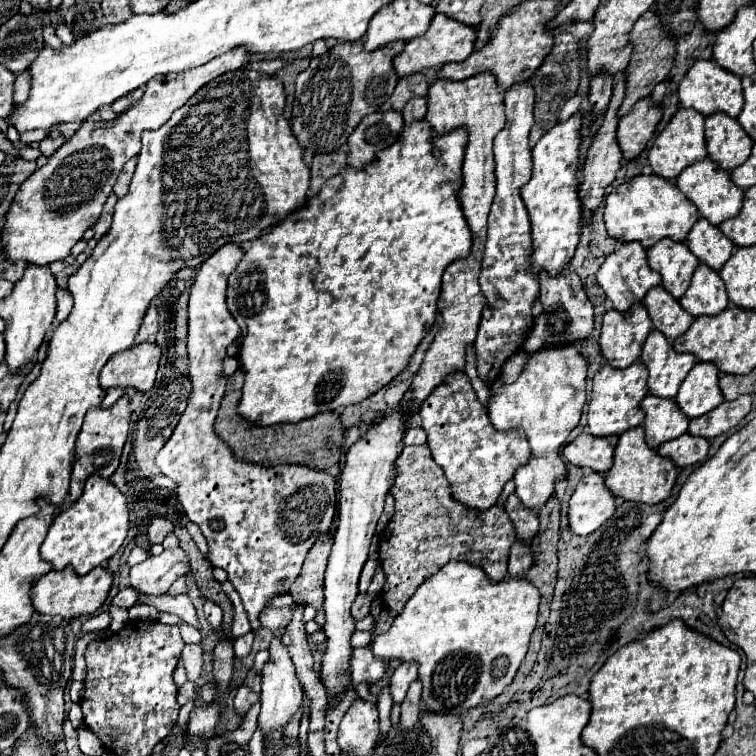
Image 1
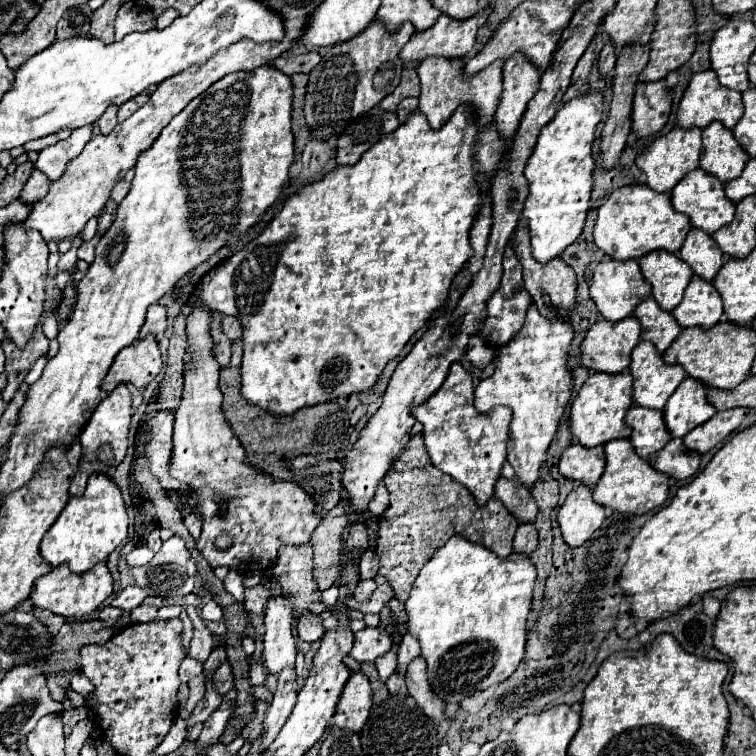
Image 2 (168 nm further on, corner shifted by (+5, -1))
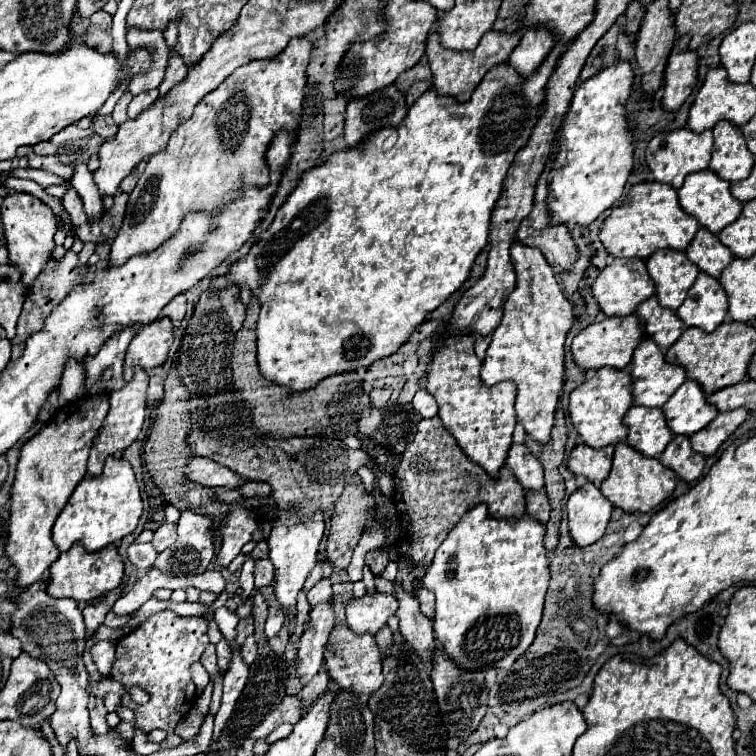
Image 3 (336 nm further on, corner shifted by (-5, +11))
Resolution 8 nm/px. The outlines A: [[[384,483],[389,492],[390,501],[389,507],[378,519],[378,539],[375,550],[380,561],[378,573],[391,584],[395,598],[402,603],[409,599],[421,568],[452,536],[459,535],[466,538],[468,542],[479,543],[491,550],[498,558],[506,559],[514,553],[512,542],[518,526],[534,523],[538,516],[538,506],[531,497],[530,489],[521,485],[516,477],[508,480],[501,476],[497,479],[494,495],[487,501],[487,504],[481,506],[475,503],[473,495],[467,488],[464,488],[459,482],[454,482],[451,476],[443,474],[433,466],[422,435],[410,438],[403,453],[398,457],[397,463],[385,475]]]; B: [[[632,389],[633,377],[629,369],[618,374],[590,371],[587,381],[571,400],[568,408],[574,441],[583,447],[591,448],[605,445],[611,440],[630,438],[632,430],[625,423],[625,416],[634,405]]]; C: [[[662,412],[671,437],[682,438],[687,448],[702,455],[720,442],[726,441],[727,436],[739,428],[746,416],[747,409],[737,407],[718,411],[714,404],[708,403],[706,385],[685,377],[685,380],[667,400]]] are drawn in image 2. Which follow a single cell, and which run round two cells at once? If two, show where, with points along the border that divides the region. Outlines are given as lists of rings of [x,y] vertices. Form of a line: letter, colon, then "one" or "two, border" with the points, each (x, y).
A: two, border (493, 495), (506, 509), (520, 523)
B: one
C: two, border (718, 411), (702, 423), (696, 425), (682, 439)

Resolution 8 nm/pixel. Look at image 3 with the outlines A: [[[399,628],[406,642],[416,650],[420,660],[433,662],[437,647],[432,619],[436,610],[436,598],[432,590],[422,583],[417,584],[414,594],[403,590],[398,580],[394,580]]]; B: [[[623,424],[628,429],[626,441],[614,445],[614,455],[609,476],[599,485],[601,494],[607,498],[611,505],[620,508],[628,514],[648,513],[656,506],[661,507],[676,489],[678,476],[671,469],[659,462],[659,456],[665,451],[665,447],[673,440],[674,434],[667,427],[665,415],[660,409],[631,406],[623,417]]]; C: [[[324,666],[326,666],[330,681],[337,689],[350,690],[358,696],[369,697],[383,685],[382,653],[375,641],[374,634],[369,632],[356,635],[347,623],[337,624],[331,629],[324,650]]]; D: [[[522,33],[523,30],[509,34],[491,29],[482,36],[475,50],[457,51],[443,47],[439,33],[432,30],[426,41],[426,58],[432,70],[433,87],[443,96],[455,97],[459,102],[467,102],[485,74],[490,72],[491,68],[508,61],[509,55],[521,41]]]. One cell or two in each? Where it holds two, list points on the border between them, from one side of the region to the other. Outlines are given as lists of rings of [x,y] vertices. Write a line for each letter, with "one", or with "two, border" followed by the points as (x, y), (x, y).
A: two, border (414, 594), (419, 602), (419, 608), (431, 619)
B: two, border (625, 442), (643, 455), (657, 459)
C: one
D: one

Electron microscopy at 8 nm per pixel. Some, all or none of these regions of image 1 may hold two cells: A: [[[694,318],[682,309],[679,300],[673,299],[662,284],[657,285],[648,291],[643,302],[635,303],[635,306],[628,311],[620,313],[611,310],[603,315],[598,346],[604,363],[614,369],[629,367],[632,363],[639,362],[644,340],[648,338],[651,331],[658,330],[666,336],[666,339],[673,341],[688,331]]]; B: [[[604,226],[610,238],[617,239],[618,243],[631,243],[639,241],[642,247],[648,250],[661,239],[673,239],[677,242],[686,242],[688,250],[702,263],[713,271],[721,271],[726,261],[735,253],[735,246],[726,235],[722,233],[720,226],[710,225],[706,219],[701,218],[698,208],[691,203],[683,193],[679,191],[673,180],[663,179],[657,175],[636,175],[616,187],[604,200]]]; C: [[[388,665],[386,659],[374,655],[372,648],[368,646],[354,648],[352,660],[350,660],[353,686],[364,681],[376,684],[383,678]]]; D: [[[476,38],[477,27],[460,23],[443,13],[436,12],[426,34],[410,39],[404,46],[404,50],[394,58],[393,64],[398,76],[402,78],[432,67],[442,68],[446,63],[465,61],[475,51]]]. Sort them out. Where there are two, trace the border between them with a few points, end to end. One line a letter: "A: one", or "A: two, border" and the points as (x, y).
A: two, border (643, 302), (642, 304), (652, 323), (653, 329)
B: two, border (701, 218), (691, 227), (685, 236), (685, 241)
C: one
D: one

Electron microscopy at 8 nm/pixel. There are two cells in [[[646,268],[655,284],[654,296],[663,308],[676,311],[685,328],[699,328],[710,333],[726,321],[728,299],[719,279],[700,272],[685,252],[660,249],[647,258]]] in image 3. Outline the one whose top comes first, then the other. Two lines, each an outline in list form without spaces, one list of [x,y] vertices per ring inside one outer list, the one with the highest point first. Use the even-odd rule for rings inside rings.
[[[660,249],[647,258],[646,268],[649,273],[649,277],[655,284],[654,296],[657,298],[657,302],[663,308],[669,308],[669,310],[676,311],[681,307],[681,304],[686,300],[688,290],[693,286],[700,271],[696,268],[695,264],[692,264],[685,255],[685,252],[679,252],[678,250]]]
[[[700,272],[693,286],[688,290],[686,300],[676,310],[677,317],[683,322],[685,328],[699,328],[702,332],[710,333],[726,321],[728,299],[719,279]]]

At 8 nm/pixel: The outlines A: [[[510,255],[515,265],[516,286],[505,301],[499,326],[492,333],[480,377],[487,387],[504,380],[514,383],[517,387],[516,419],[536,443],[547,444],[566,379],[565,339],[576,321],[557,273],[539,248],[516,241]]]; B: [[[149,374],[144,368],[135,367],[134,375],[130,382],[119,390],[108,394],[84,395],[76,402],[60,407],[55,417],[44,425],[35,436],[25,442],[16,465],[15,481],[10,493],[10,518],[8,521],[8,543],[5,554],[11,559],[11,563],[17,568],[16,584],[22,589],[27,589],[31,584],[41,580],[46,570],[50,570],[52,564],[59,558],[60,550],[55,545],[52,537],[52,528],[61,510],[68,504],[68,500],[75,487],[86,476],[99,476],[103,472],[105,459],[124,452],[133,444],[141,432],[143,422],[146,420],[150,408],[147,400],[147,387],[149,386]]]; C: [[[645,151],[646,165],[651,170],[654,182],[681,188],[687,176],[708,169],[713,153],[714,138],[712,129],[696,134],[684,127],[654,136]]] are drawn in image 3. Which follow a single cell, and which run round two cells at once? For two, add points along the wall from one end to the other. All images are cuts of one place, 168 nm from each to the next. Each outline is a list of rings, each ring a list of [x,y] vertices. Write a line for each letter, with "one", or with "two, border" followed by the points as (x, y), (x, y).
A: one
B: two, border (110, 395), (108, 412), (102, 420), (101, 427), (89, 449), (86, 463), (87, 475)
C: one

